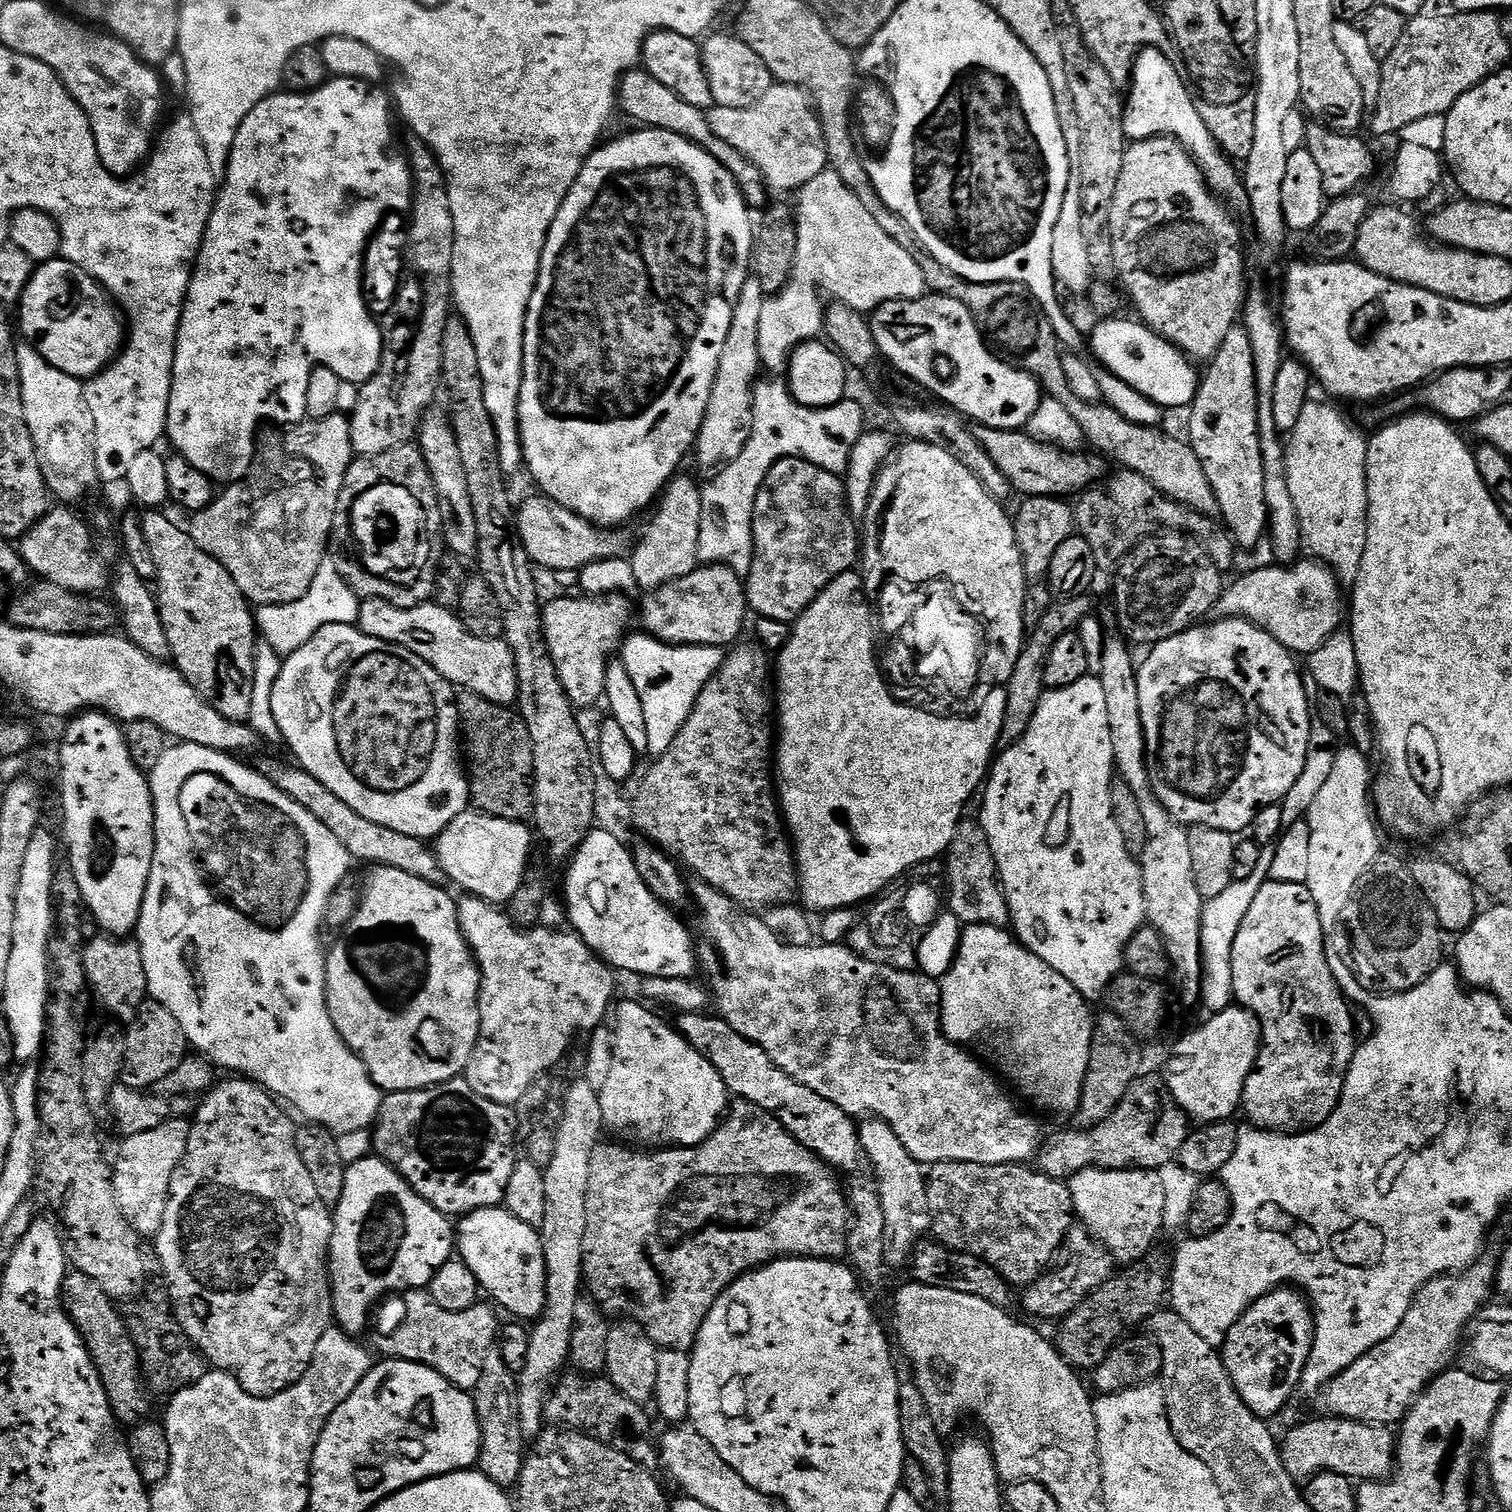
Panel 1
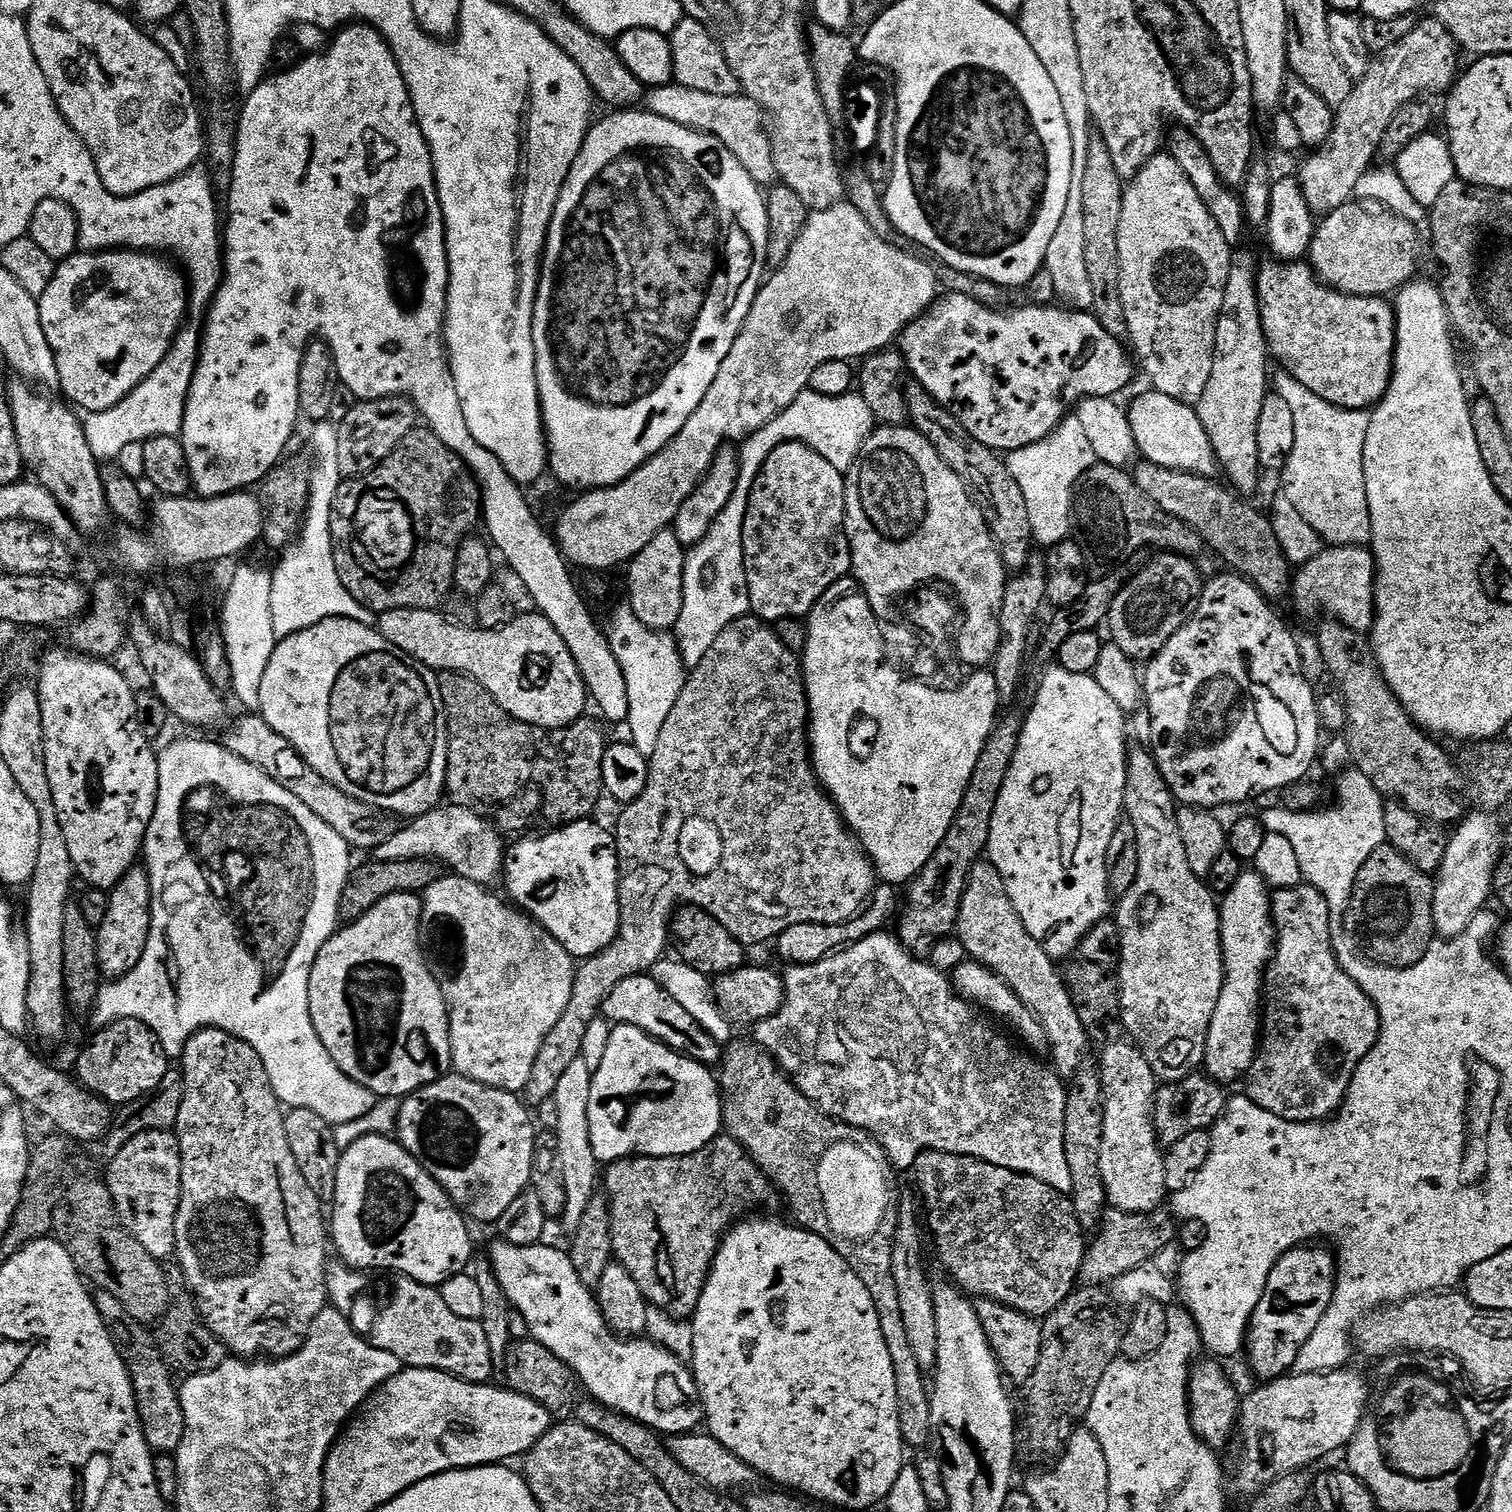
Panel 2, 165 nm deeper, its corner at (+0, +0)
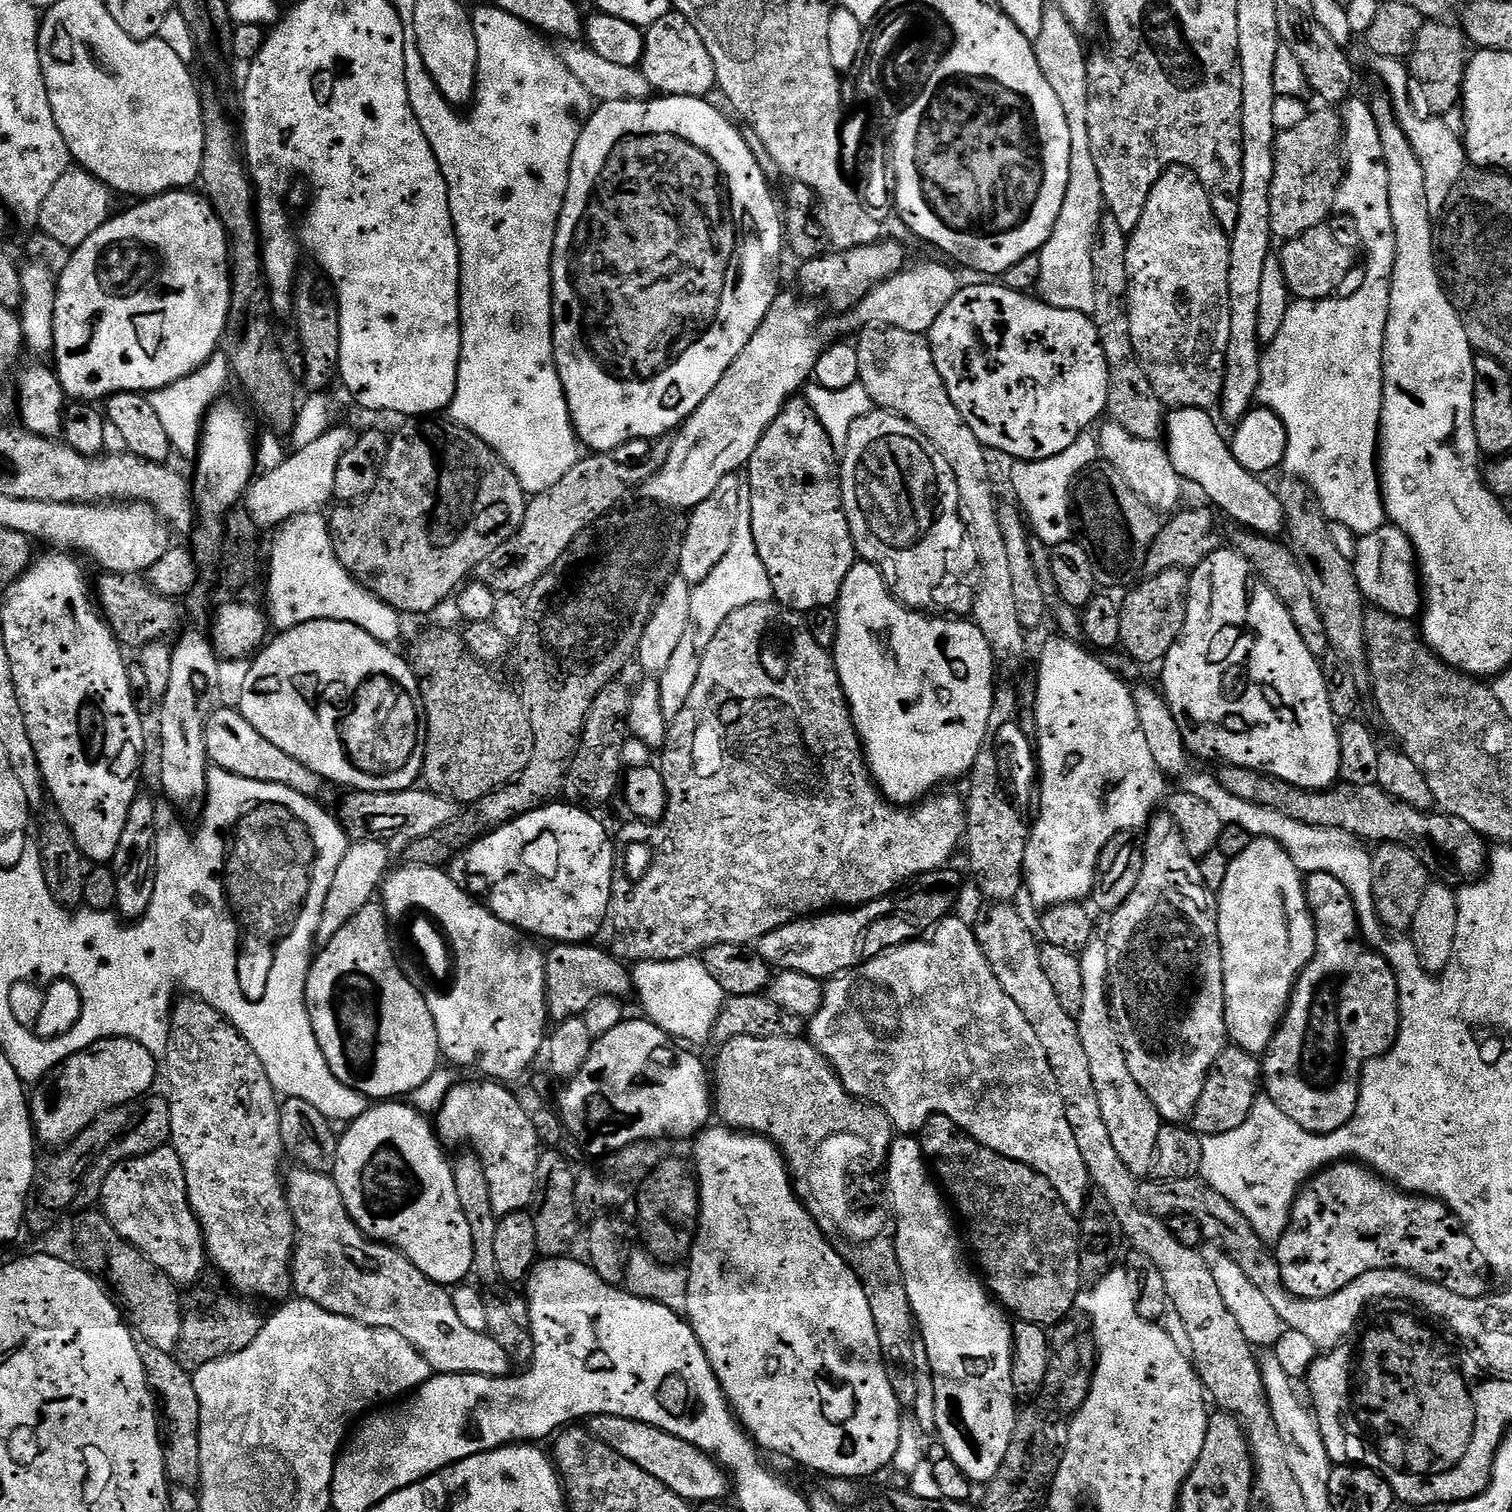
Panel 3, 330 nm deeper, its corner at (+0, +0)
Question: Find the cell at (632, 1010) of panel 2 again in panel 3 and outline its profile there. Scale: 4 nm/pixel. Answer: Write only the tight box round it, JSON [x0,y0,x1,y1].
[544,943,633,1022]

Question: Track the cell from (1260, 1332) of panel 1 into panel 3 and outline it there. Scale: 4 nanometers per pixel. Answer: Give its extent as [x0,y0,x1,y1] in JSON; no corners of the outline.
[1274,1162,1489,1300]

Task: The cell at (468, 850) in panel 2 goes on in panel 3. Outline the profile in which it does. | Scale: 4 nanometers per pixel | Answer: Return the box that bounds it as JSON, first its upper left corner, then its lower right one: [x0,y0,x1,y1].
[314,838,388,944]

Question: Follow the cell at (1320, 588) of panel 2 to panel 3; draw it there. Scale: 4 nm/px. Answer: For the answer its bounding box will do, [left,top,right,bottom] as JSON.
[1354,526,1422,621]

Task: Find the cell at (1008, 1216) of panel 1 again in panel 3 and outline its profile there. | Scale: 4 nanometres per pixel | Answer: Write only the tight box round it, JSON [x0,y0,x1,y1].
[918,1116,1082,1326]

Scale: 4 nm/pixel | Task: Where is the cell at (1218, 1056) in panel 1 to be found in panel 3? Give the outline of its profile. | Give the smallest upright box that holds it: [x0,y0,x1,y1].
[1214,838,1316,1057]

